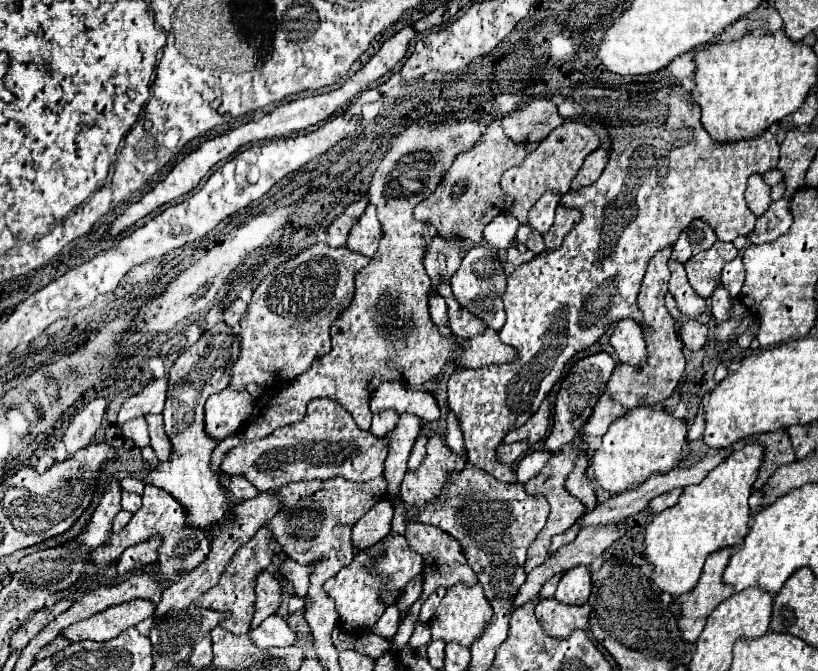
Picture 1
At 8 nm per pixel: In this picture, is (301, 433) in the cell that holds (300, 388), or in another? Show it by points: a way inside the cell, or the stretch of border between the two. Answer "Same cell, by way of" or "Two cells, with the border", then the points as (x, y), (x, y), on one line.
Two cells, with the border (248, 442), (265, 438), (278, 428), (301, 423), (306, 417), (307, 405), (316, 398), (336, 400), (340, 406), (343, 406), (350, 412), (356, 424)

